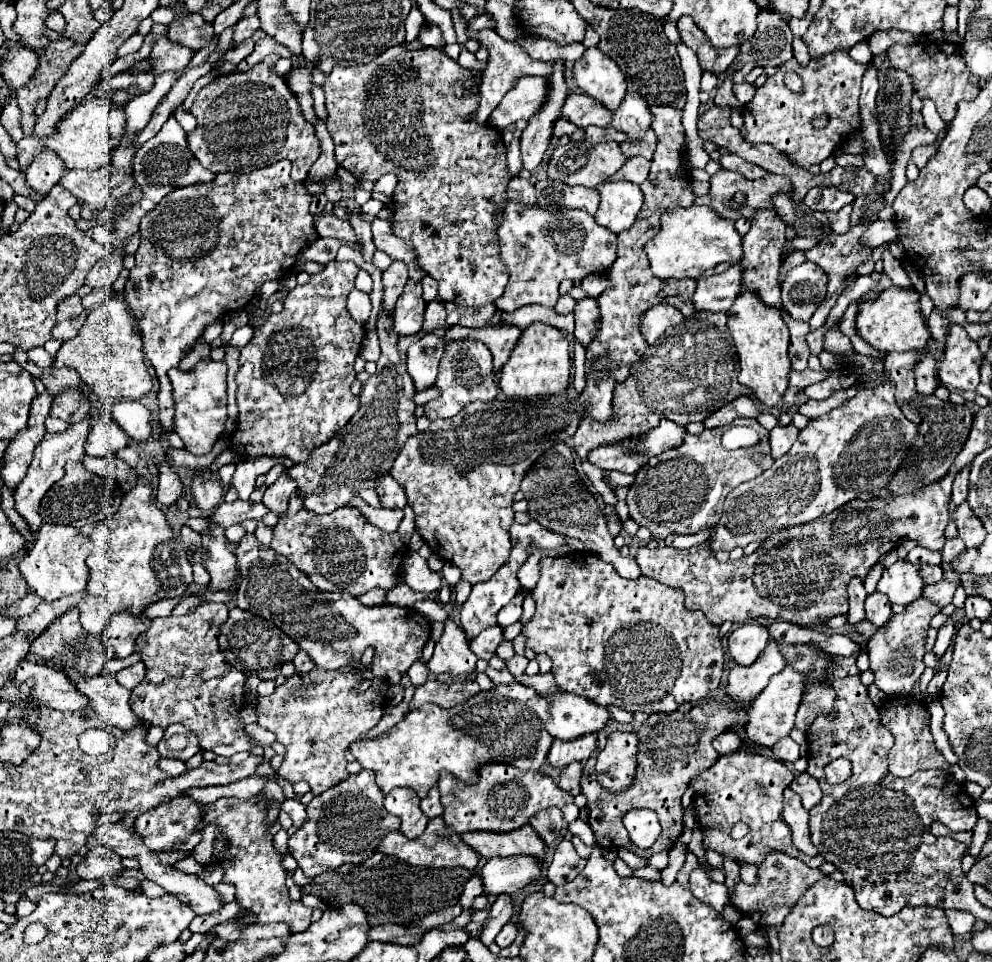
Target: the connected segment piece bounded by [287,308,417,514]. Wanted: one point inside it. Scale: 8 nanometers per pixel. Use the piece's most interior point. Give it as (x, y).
(358, 456)

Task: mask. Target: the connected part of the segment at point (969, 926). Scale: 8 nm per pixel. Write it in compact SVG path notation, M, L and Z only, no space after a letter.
M947 910L947 920L949 920L949 926L953 930L953 934L969 934L973 930L973 924L975 924L975 918L967 912L957 912L957 910Z

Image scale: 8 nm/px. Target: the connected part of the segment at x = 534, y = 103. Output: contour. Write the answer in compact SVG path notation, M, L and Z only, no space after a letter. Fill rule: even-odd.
M523 76L499 102L489 116L489 126L501 130L517 120L529 120L529 114L541 106L545 98L545 80L541 76Z

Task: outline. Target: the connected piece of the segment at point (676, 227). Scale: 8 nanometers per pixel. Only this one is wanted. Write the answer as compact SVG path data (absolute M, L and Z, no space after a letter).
M709 206L681 208L663 214L661 232L645 244L645 252L651 262L653 274L657 278L699 278L707 270L713 270L721 262L739 262L743 258L741 236L733 226L733 220L721 218Z

